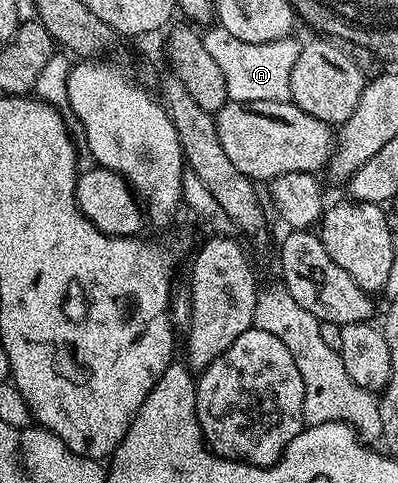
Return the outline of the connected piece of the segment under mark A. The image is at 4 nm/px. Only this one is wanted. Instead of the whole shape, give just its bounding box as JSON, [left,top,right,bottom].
[202,26,300,102]

